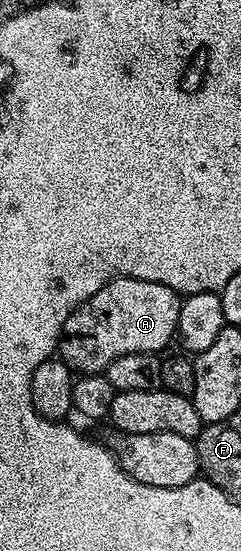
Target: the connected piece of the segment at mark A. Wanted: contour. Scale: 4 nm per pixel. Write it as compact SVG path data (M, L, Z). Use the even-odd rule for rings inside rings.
M119 276L111 280L97 294L93 294L81 307L72 314L63 327L63 337L59 339L58 359L64 360L75 374L106 373L109 362L113 358L121 358L121 354L137 354L138 352L162 353L167 343L176 339L177 318L181 297L169 286L161 286L157 282L145 282L132 276Z

